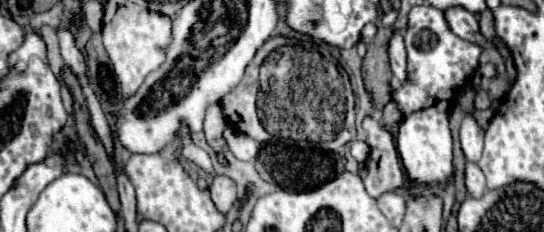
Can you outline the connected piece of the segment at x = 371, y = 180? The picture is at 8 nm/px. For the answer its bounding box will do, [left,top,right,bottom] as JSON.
[363,116,407,198]

